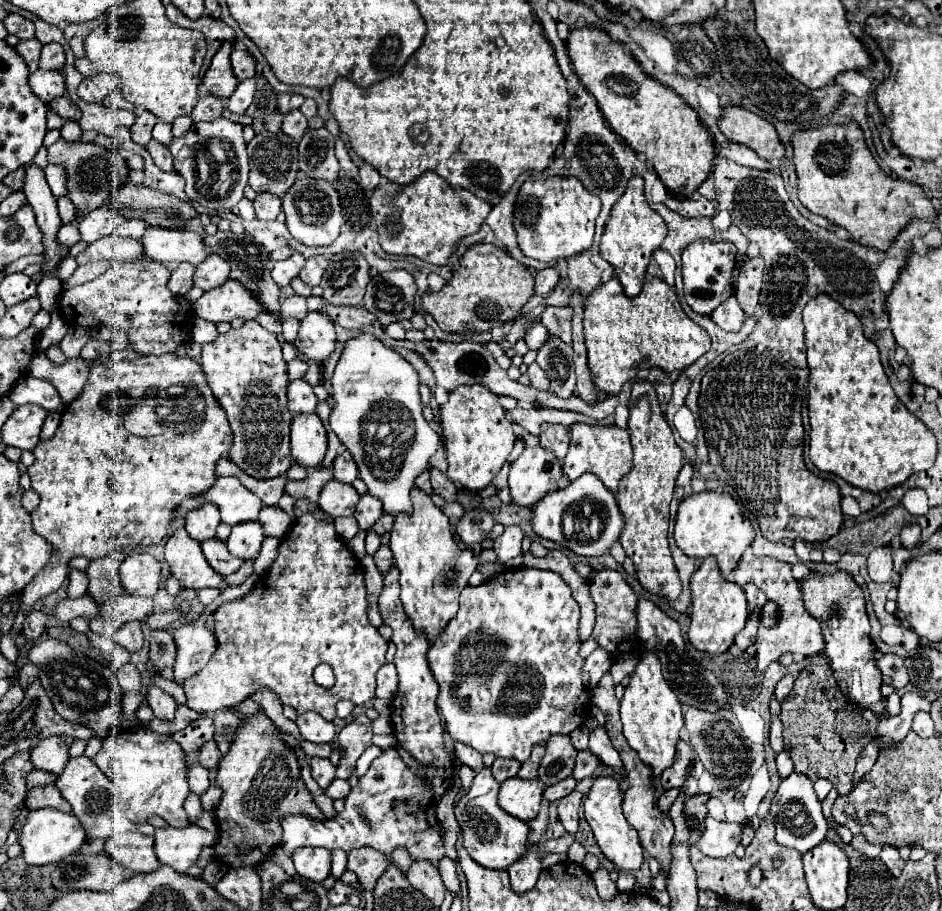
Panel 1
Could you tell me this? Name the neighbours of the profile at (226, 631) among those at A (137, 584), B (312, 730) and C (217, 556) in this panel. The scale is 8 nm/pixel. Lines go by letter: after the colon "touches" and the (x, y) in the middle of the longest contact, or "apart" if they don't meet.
A: apart
B: touches (317, 713)
C: apart

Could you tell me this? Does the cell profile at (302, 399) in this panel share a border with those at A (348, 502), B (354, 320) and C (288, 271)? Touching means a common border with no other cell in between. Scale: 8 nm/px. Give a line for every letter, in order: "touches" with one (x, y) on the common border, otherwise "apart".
A: apart
B: apart
C: apart

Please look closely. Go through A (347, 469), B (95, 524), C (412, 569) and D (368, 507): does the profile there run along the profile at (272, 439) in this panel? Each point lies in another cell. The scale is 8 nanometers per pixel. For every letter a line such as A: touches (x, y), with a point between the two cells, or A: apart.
A: apart
B: touches (219, 405)
C: apart
D: apart

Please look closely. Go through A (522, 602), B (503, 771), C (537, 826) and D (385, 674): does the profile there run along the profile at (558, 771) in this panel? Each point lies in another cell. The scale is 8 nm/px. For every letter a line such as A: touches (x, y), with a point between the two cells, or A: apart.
A: touches (554, 735)
B: apart
C: apart
D: apart

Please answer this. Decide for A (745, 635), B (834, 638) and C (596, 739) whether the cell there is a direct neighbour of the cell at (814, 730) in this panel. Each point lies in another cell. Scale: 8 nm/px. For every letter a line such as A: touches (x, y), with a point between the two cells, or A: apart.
A: apart
B: touches (846, 695)
C: apart

